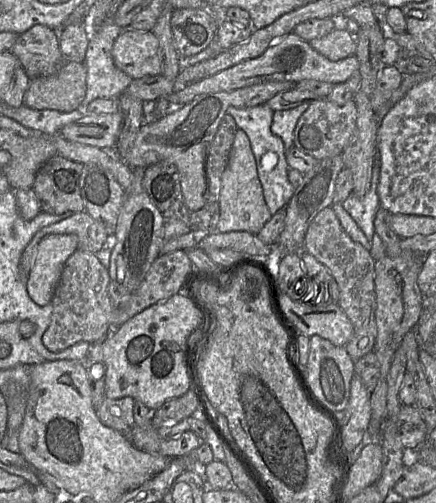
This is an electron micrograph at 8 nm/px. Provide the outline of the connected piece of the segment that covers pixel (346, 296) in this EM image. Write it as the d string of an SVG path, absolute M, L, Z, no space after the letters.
M331 207L320 211L309 225L304 238L303 250L322 263L337 282L338 306L345 312L353 326L353 335L344 347L355 363L374 350L377 337L375 260L370 250L352 240L347 234Z

